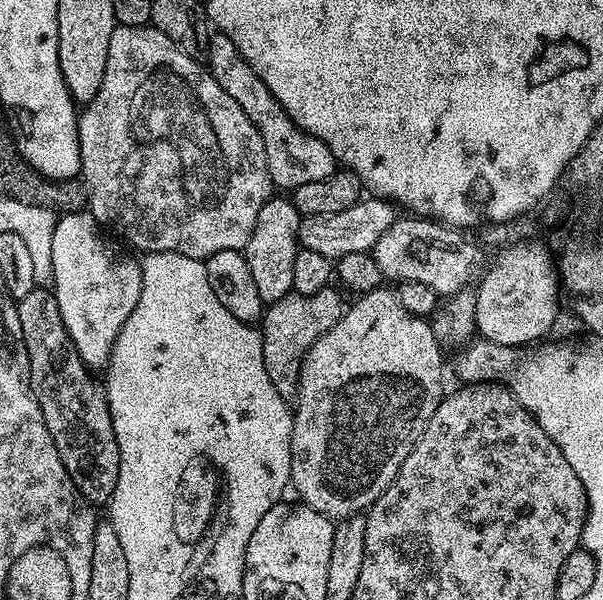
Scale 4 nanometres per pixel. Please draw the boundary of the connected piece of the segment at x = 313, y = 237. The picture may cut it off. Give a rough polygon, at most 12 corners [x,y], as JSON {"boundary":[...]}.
{"boundary":[[368,195],[341,212],[301,216],[298,241],[339,259],[369,252],[397,220]]}

